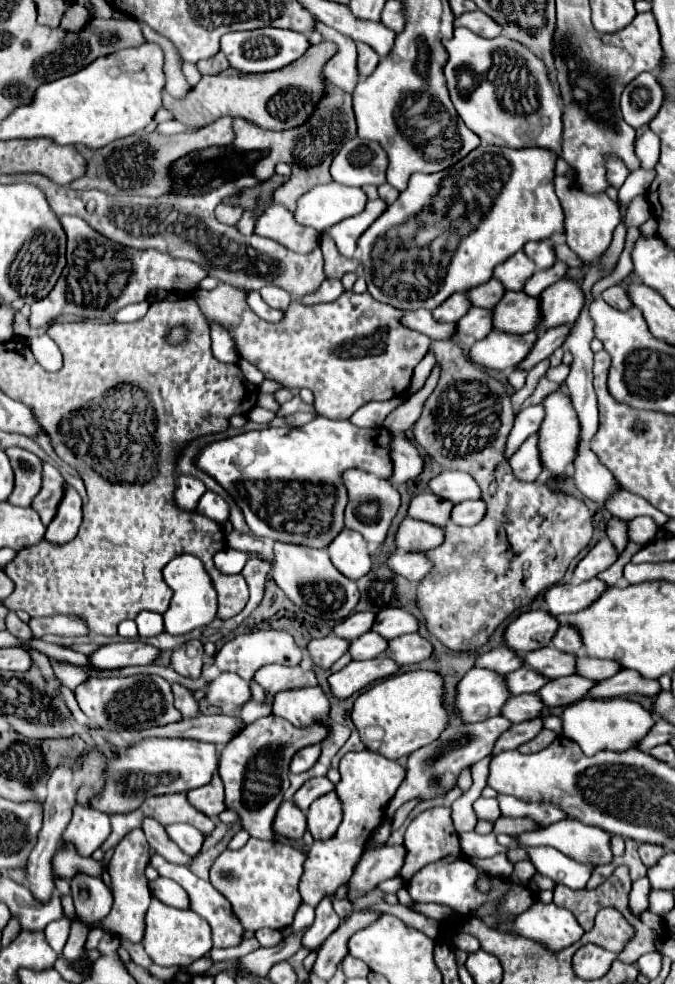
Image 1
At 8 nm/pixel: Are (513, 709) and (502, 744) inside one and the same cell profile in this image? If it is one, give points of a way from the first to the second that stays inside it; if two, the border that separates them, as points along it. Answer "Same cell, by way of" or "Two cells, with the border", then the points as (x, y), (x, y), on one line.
Two cells, with the border (512, 724), (522, 723), (523, 721), (534, 719), (535, 717), (537, 717), (537, 715), (540, 715), (544, 710), (547, 709)

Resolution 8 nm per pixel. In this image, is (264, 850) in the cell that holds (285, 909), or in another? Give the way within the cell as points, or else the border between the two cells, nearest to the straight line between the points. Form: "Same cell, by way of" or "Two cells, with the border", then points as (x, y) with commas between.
Same cell, by way of (283, 904)

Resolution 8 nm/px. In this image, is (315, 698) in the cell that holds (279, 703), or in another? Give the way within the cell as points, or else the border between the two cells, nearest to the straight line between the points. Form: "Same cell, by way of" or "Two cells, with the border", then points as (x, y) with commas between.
Same cell, by way of (297, 706)

